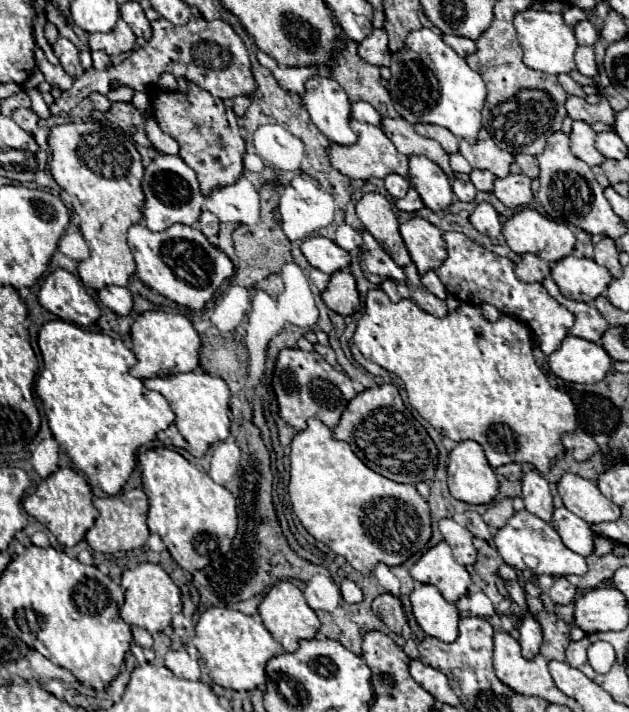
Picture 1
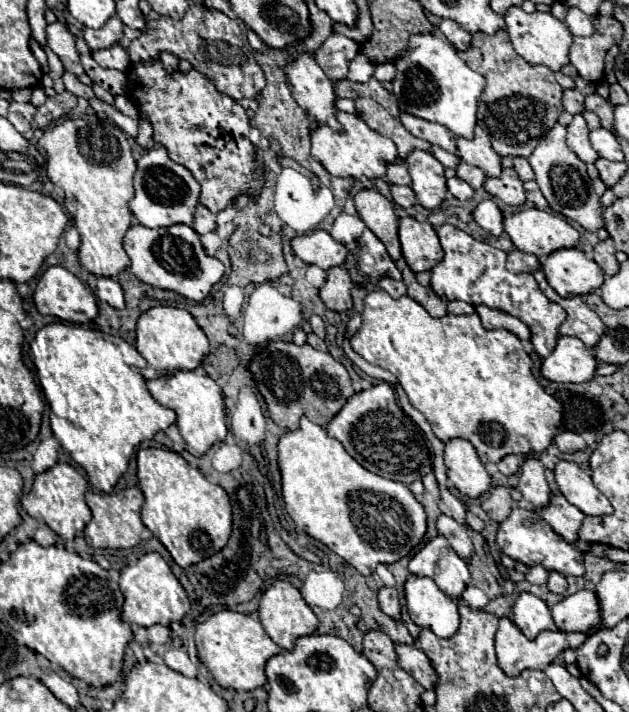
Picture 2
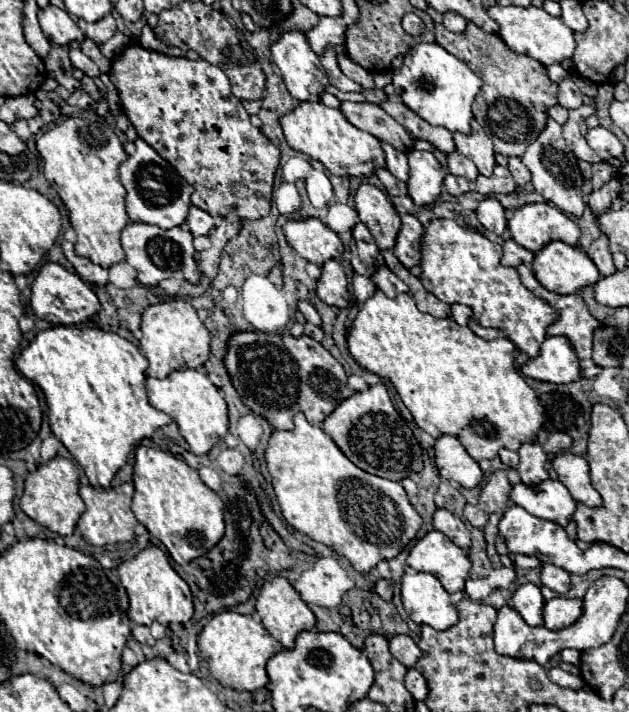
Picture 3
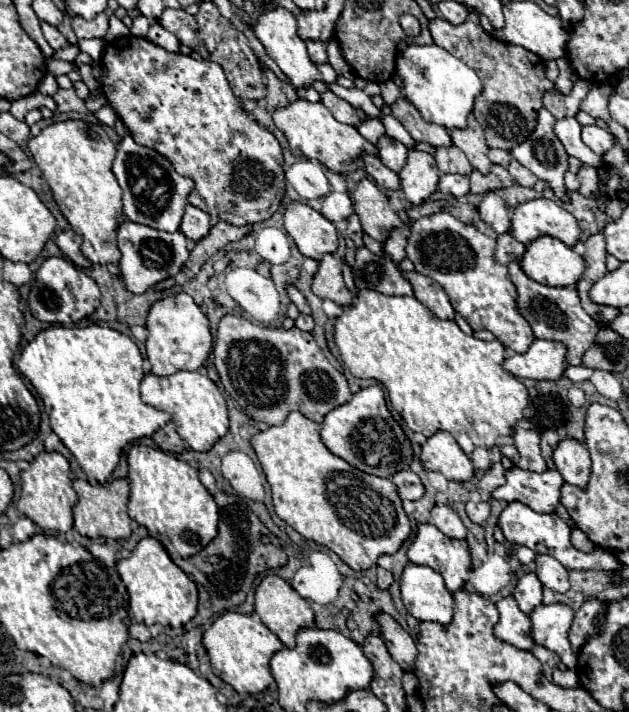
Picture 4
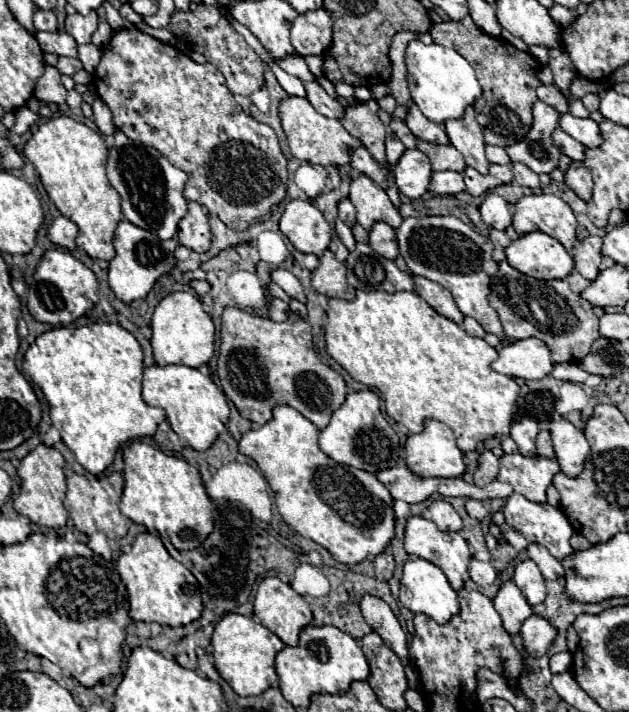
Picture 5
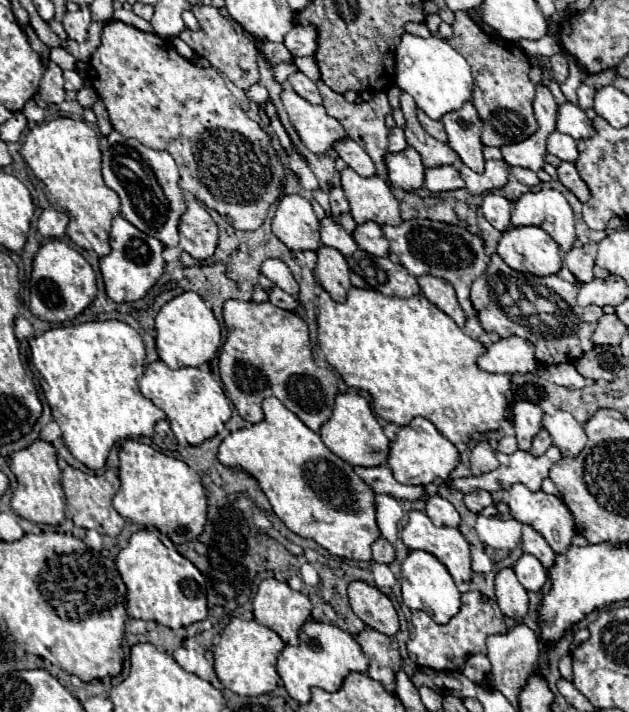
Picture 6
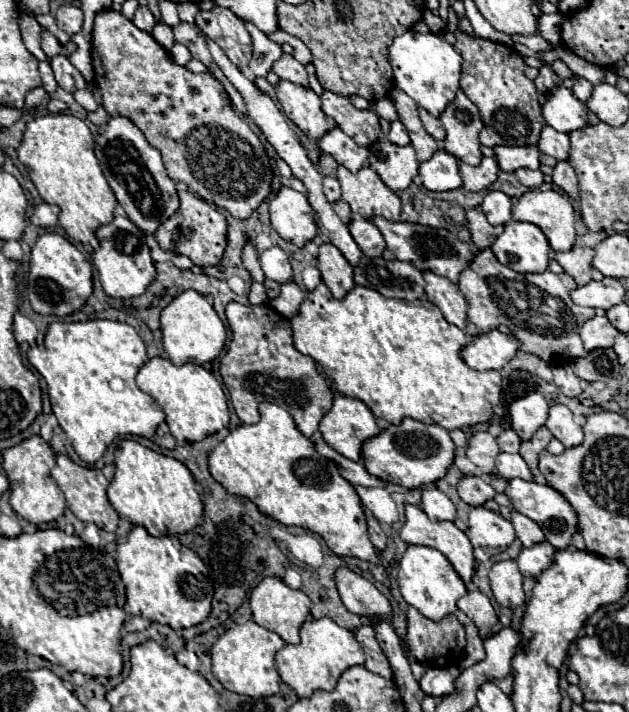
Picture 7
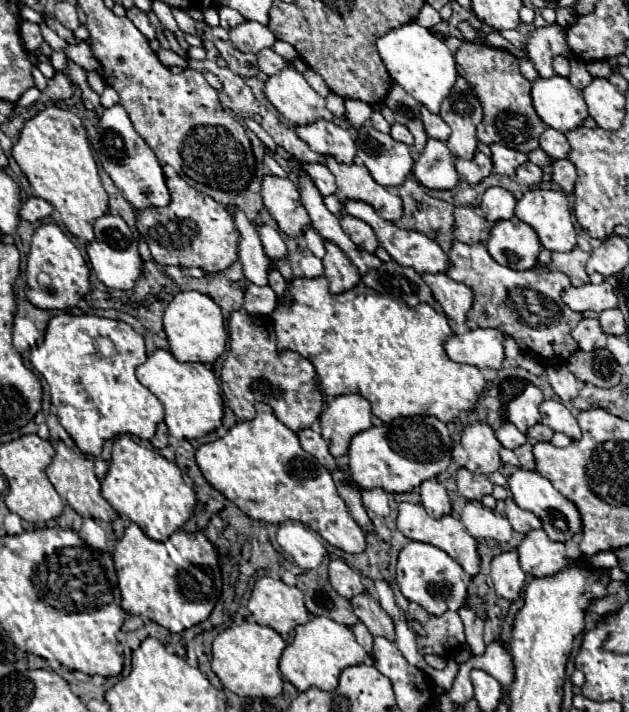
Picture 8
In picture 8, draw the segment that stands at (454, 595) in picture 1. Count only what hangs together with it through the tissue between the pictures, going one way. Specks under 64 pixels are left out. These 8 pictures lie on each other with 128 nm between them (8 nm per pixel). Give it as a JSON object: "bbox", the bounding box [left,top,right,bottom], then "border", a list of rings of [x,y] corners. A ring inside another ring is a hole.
{"bbox":[398,502,480,576],"border":[[[402,502],[398,506],[398,530],[410,538],[410,540],[418,540],[418,542],[426,542],[432,544],[440,550],[444,550],[446,554],[450,554],[462,568],[466,574],[476,576],[480,570],[480,556],[478,556],[478,544],[474,540],[474,536],[464,528],[464,524],[454,518],[454,516],[442,516],[440,520],[432,518],[426,514],[426,510],[420,504],[410,504],[410,502]]]}

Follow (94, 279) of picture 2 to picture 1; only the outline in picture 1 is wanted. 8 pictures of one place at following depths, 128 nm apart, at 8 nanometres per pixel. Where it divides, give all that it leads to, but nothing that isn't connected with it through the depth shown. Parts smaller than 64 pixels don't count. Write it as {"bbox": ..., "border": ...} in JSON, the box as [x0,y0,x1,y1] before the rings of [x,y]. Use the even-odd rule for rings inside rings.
{"bbox":[98,286,132,316],"border":[[[106,286],[98,292],[98,298],[104,306],[120,316],[126,316],[132,310],[132,294],[124,286]]]}

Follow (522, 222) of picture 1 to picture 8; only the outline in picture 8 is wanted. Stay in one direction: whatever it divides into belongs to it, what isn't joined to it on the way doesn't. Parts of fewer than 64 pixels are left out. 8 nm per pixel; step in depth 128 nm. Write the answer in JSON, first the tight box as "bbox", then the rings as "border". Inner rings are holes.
{"bbox":[516,188,576,252],"border":[[[540,188],[528,190],[518,200],[516,216],[534,228],[542,246],[548,248],[550,252],[570,252],[572,248],[576,248],[576,230],[574,230],[574,222],[572,222],[572,212],[570,212],[568,200],[562,192],[540,190]]]}

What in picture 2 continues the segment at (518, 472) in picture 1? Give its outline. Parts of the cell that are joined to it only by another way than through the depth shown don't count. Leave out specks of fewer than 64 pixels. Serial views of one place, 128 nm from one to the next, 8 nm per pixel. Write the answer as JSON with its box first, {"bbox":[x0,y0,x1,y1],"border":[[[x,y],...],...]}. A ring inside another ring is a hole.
{"bbox":[498,454,520,476],"border":[[[508,454],[508,456],[504,456],[504,458],[498,462],[498,470],[500,470],[502,474],[506,474],[506,476],[516,474],[518,468],[520,468],[520,456],[518,456],[518,454]]]}

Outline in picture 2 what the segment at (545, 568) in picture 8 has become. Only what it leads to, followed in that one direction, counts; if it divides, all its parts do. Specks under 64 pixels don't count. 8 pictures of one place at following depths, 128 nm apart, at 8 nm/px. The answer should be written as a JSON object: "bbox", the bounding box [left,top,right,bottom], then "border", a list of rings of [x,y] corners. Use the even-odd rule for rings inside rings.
{"bbox":[512,592,558,638],"border":[[[520,592],[516,598],[512,620],[528,638],[536,638],[542,630],[558,630],[546,602],[530,592]]]}

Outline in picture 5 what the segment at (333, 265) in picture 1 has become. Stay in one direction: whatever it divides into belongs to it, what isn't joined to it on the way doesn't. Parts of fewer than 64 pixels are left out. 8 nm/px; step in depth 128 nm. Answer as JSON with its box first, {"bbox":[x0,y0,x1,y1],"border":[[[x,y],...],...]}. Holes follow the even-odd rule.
{"bbox":[280,200,332,256],"border":[[[290,200],[280,216],[280,232],[298,252],[322,256],[330,244],[332,228],[312,202]]]}

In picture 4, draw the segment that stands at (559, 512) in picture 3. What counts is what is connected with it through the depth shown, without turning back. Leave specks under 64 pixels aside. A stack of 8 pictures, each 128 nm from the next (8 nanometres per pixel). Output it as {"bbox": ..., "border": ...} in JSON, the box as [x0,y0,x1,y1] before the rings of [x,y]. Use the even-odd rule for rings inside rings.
{"bbox":[492,466,564,512],"border":[[[512,466],[506,470],[506,484],[496,488],[492,492],[492,498],[506,502],[520,500],[536,512],[554,512],[556,504],[560,502],[562,482],[564,480],[558,470],[528,472]]]}

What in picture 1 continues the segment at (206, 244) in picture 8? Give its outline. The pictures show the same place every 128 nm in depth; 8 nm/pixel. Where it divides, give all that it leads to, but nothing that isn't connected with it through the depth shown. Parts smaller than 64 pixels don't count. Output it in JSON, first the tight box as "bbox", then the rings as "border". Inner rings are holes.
{"bbox":[200,210,220,238],"border":[[[204,210],[204,212],[200,214],[200,230],[202,230],[202,234],[204,234],[206,238],[218,234],[218,224],[220,224],[220,222],[216,220],[216,216],[212,216],[212,212]]]}

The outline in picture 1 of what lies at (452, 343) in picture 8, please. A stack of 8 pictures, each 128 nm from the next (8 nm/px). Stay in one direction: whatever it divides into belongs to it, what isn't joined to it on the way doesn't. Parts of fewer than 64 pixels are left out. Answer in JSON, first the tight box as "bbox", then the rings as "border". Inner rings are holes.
{"bbox":[548,336,612,384],"border":[[[566,336],[562,346],[550,354],[548,364],[550,370],[566,382],[594,384],[608,374],[612,360],[602,346],[578,336]]]}

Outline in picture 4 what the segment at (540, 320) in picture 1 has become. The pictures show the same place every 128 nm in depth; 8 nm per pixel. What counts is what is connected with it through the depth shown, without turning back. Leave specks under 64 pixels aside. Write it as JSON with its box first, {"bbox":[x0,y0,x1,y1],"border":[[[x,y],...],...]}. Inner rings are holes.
{"bbox":[406,214,534,352],"border":[[[432,214],[432,216],[424,216],[420,220],[414,220],[410,224],[410,236],[408,236],[408,244],[406,244],[406,256],[412,260],[416,272],[420,272],[420,274],[436,280],[446,290],[446,294],[448,294],[454,310],[460,316],[464,316],[466,322],[474,330],[488,330],[502,344],[506,344],[508,348],[512,348],[514,352],[526,352],[528,346],[534,340],[534,334],[530,330],[530,324],[516,310],[516,290],[514,290],[514,284],[508,278],[506,266],[502,266],[502,264],[498,264],[494,260],[494,246],[496,246],[496,240],[484,236],[474,226],[460,222],[454,216],[450,216],[450,214]]]}

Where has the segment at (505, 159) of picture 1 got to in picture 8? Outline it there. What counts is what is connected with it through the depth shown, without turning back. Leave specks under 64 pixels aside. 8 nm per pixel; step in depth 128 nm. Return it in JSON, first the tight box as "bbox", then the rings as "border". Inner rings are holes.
{"bbox":[440,78,482,160],"border":[[[456,78],[454,88],[442,102],[440,116],[452,128],[446,142],[450,152],[458,158],[470,160],[476,152],[476,126],[482,120],[482,104],[466,78]]]}

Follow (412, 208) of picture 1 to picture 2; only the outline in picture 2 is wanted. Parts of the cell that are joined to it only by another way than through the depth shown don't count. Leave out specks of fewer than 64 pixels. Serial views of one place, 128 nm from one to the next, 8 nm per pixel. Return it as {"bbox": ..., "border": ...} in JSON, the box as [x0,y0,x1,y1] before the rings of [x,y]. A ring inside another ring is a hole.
{"bbox":[388,184,416,208],"border":[[[388,184],[388,186],[390,186],[390,194],[392,194],[392,198],[398,206],[410,208],[416,202],[414,192],[412,192],[410,186],[398,186],[398,184]]]}

